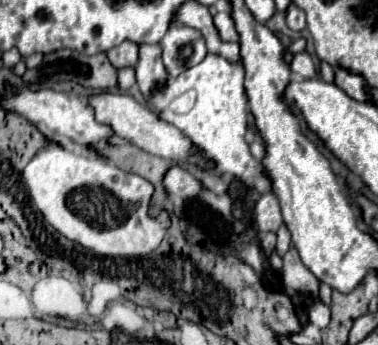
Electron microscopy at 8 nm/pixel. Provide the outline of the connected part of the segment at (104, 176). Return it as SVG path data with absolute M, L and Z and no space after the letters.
M48 142L44 148L40 148L34 158L28 162L28 166L22 172L24 182L30 190L30 196L42 216L66 238L72 242L78 242L102 256L142 256L150 254L150 244L160 244L166 230L170 228L170 216L166 210L160 210L156 216L148 212L150 200L154 194L154 186L138 176L120 170L118 166L110 164L108 160L90 160L84 156L78 156L64 146L56 142Z

